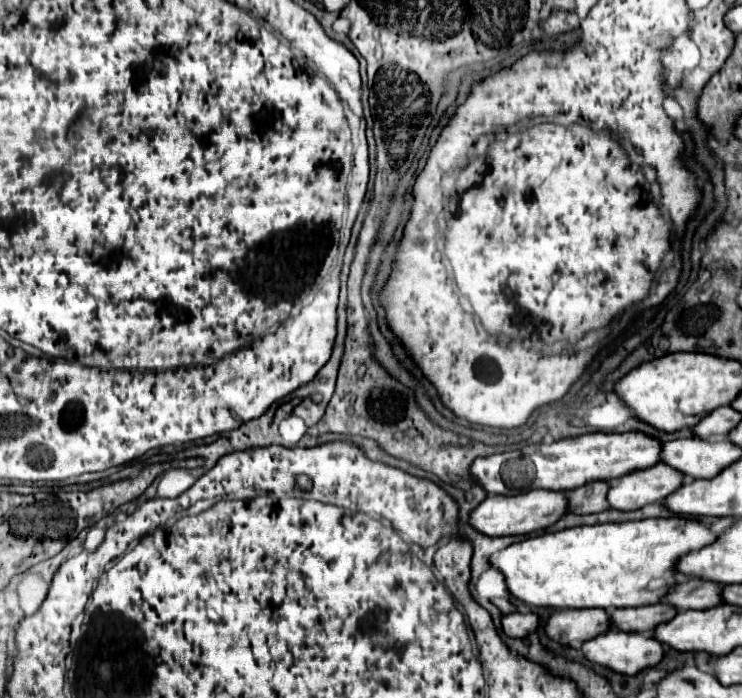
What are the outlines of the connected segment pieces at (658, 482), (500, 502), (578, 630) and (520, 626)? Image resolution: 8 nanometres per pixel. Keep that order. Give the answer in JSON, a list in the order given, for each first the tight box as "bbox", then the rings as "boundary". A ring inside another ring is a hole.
[{"bbox":[606,463,684,511],"boundary":[[[656,463],[612,481],[606,499],[612,509],[634,511],[648,503],[662,501],[664,497],[674,493],[674,489],[678,489],[682,479],[684,475],[676,469],[664,463]]]},{"bbox":[468,491,568,537],"boundary":[[[528,491],[514,497],[502,497],[502,495],[488,495],[476,509],[470,511],[468,523],[488,535],[488,537],[504,537],[504,535],[528,535],[538,529],[546,529],[552,523],[556,523],[564,513],[568,511],[566,493],[554,493],[554,491]]]},{"bbox":[544,609,610,647],"boundary":[[[564,609],[552,611],[546,619],[544,633],[548,639],[560,645],[580,647],[584,641],[610,629],[610,621],[604,609]]]},{"bbox":[502,613,538,639],"boundary":[[[510,613],[502,617],[502,631],[504,635],[512,637],[512,639],[522,639],[526,635],[530,635],[532,631],[536,631],[538,627],[538,615],[534,613]]]}]

